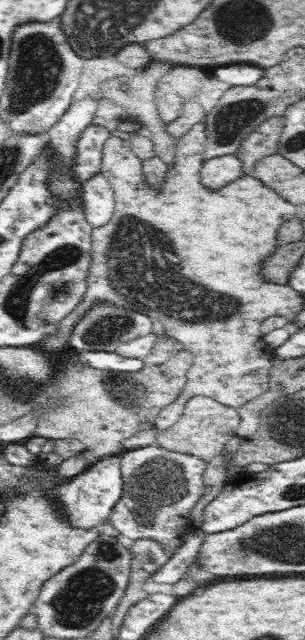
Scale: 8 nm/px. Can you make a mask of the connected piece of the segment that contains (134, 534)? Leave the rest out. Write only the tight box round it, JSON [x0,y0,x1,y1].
[108,446,206,553]

